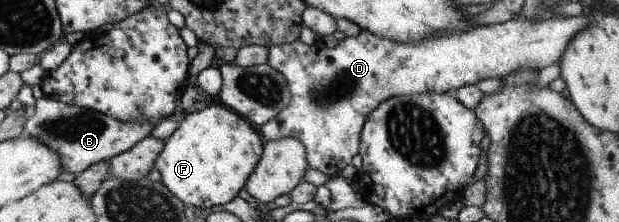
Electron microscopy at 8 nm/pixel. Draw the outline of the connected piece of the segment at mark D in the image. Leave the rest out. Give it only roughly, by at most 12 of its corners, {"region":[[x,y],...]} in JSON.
{"region":[[588,16],[268,48],[260,126],[337,177],[370,112],[560,60]]}

